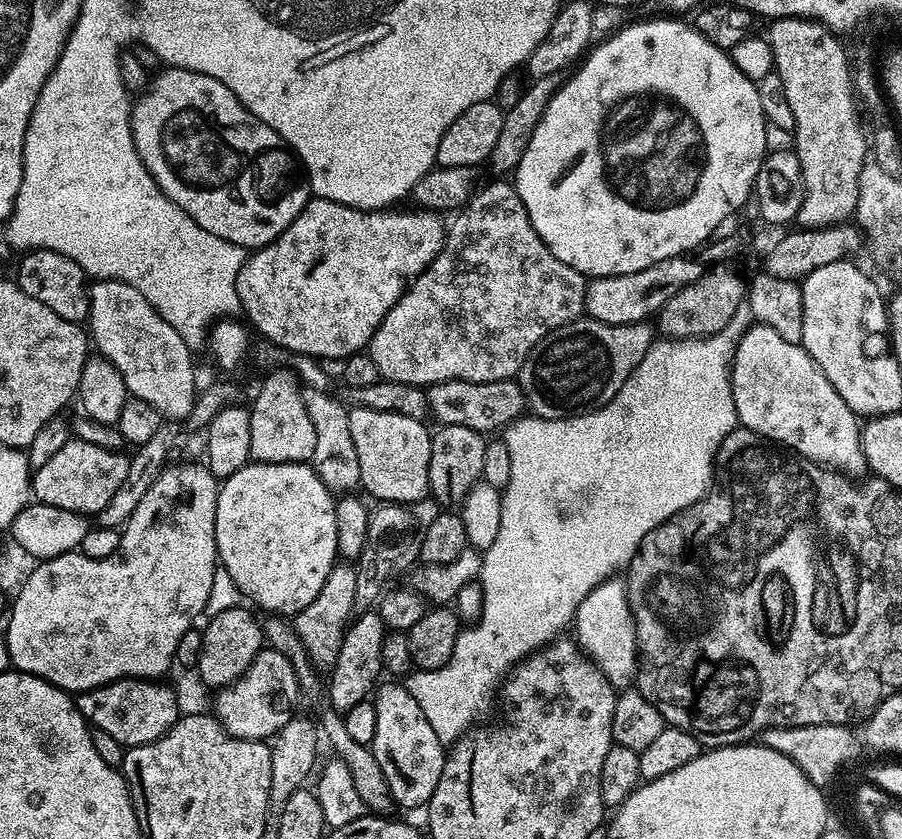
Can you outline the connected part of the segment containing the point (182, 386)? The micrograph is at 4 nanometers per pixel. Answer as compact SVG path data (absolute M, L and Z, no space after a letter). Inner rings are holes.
M121 280L93 281L86 324L93 347L118 370L133 399L150 403L172 422L189 417L198 395L193 351L138 290Z

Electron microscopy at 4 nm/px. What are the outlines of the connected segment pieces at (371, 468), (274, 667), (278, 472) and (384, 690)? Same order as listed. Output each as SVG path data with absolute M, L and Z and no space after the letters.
M352 406L348 408L348 417L350 418L350 438L354 438L354 450L358 450L358 470L360 471L360 484L372 496L377 496L377 501L387 502L389 504L413 504L415 500L425 499L429 495L428 490L428 471L430 470L430 446L432 445L432 432L424 429L421 421L414 418L404 417L400 413L388 413L382 410L374 410L368 407Z
M267 646L261 647L248 669L234 683L219 689L215 696L214 715L231 736L262 741L275 737L282 726L292 721L295 713L292 711L300 700L294 666L278 650Z
M250 462L242 470L238 470L232 476L227 477L219 485L216 494L216 554L219 563L234 578L234 582L240 587L241 593L248 596L256 604L261 604L270 614L280 617L292 618L297 612L306 610L314 598L318 598L318 590L322 590L322 582L326 582L326 574L338 562L338 533L335 530L335 506L336 500L333 493L328 491L328 487L318 478L318 474L312 468L311 463L303 464L261 464L259 462Z
M381 683L375 689L378 723L370 749L389 784L389 794L393 801L404 808L423 809L438 787L438 778L442 778L446 746L438 734L434 734L434 726L430 726L426 714L422 714L422 706L418 706L414 694L410 694L403 683L392 683L396 684Z

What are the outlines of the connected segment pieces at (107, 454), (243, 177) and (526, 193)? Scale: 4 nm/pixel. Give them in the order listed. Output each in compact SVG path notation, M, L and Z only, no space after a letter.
M71 438L49 461L41 463L32 474L31 495L37 501L63 510L97 514L106 507L126 479L129 457Z
M168 66L163 70L165 72L157 80L155 77L151 81L150 90L139 97L130 108L134 146L146 166L146 170L150 170L150 174L156 179L160 189L167 193L168 198L174 200L186 214L190 214L190 218L194 218L194 222L198 222L198 226L202 226L202 230L206 230L210 234L218 234L218 238L222 238L226 242L234 242L239 248L245 250L264 248L270 242L274 242L283 234L286 226L290 226L290 222L294 222L294 218L298 218L298 214L310 199L309 185L307 183L299 184L300 176L296 173L298 164L294 159L293 149L269 121L259 120L256 113L251 112L248 105L241 102L239 96L234 95L232 89L228 88L223 80L210 78L206 72L191 72L182 66Z
M680 18L664 19L668 20L644 20L641 24L632 24L617 36L610 37L605 44L597 43L583 57L581 68L568 81L564 80L550 98L514 171L516 193L530 214L534 230L538 230L554 258L566 262L566 266L578 270L586 278L634 274L671 256L683 256L699 249L722 218L731 212L739 213L740 207L750 200L758 183L759 170L765 162L767 120L764 119L762 102L758 102L756 81L746 78L746 74L734 66L731 55L710 43L691 23L683 24Z

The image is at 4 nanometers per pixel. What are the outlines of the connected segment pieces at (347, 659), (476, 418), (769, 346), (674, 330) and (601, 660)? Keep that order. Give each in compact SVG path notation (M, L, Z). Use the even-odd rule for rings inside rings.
M379 611L359 613L344 629L344 641L338 650L338 658L331 665L332 677L326 680L326 700L337 712L343 714L350 706L369 699L382 676L382 638L386 631Z
M515 379L499 380L498 382L462 382L451 380L431 385L427 389L428 405L431 415L440 419L441 425L470 426L470 430L491 434L507 429L514 420L525 415L526 401L524 391Z
M753 326L736 342L736 351L732 353L730 365L730 379L736 419L741 425L745 424L748 432L757 432L792 449L805 461L817 460L820 464L833 464L833 469L843 470L848 474L865 471L864 451L860 445L861 421L850 410L850 406L842 402L838 390L834 390L826 374L822 374L820 367L803 346L786 342L786 338L774 334L774 330Z
M728 266L713 267L705 271L704 276L698 278L698 282L690 282L690 286L678 290L678 294L670 297L658 313L659 335L669 340L699 340L721 332L726 322L734 318L738 302L746 297L745 281L740 281L730 269Z
M609 578L602 581L578 606L574 617L574 639L581 652L595 664L596 669L609 680L612 687L624 690L636 679L638 643L636 619L628 601L628 586L623 579Z

